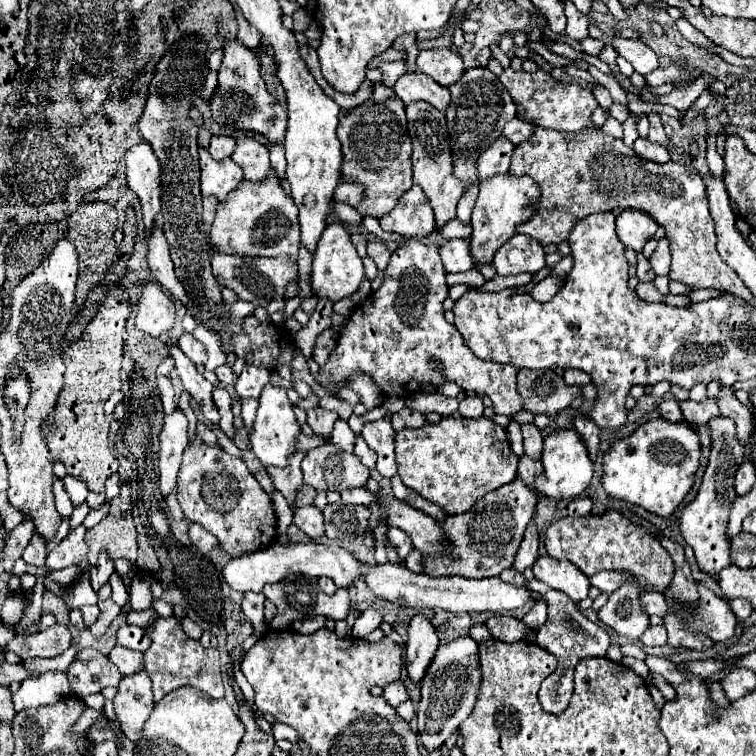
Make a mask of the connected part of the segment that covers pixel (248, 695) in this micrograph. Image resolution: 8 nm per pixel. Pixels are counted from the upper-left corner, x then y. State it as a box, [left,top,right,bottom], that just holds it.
[233,663,256,709]

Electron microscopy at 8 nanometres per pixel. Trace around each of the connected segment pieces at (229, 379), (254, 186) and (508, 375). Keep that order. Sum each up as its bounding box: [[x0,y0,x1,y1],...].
[[213,365,237,385],[211,169,299,261],[319,239,523,417]]

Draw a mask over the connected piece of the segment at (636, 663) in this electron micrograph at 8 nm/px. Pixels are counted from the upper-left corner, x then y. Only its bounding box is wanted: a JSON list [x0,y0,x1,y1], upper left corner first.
[623,657,649,679]

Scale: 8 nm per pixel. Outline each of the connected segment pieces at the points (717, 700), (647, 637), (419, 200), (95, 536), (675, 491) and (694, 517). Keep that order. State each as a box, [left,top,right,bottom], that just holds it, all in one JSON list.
[[709,682,730,708],[639,625,667,645],[379,185,435,237],[85,483,137,565],[601,419,701,517],[679,417,745,577]]

